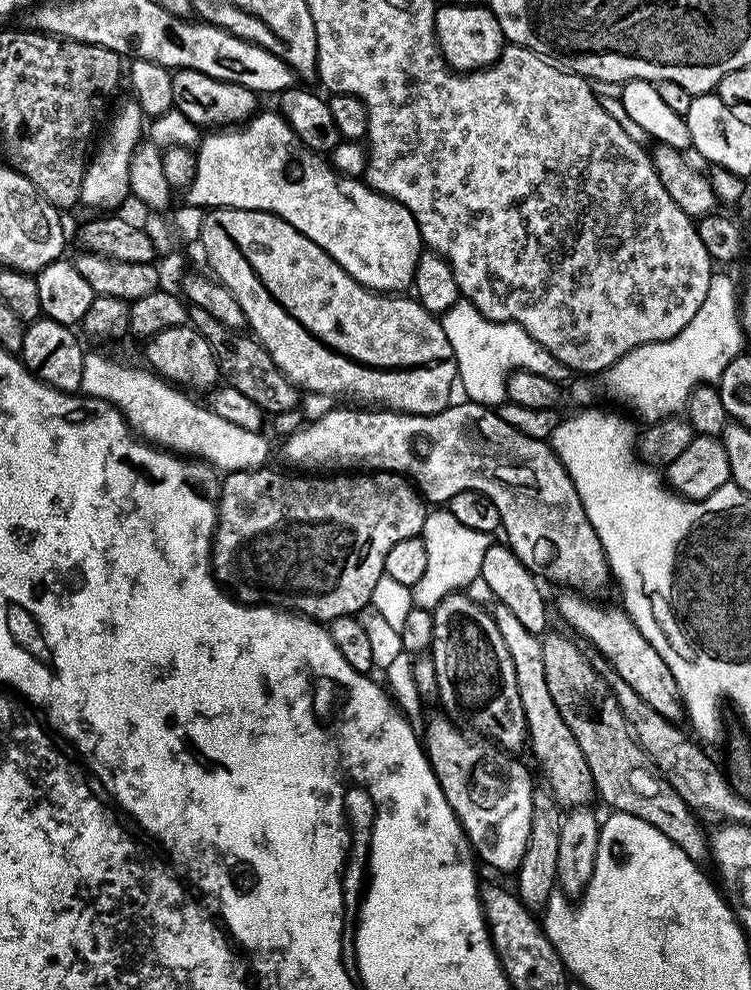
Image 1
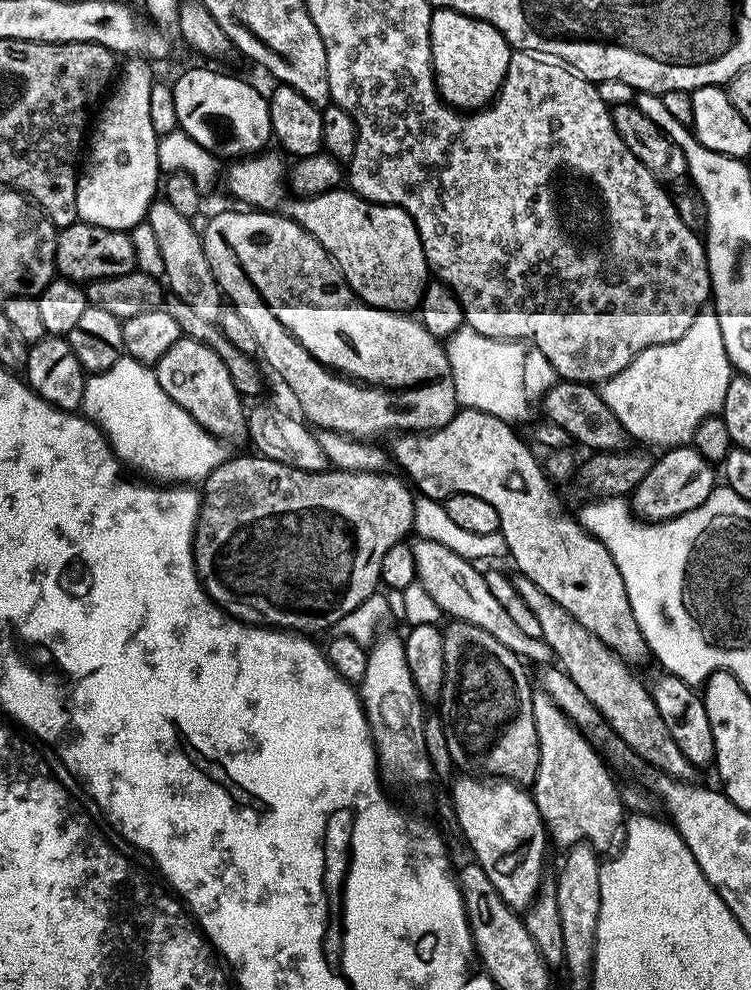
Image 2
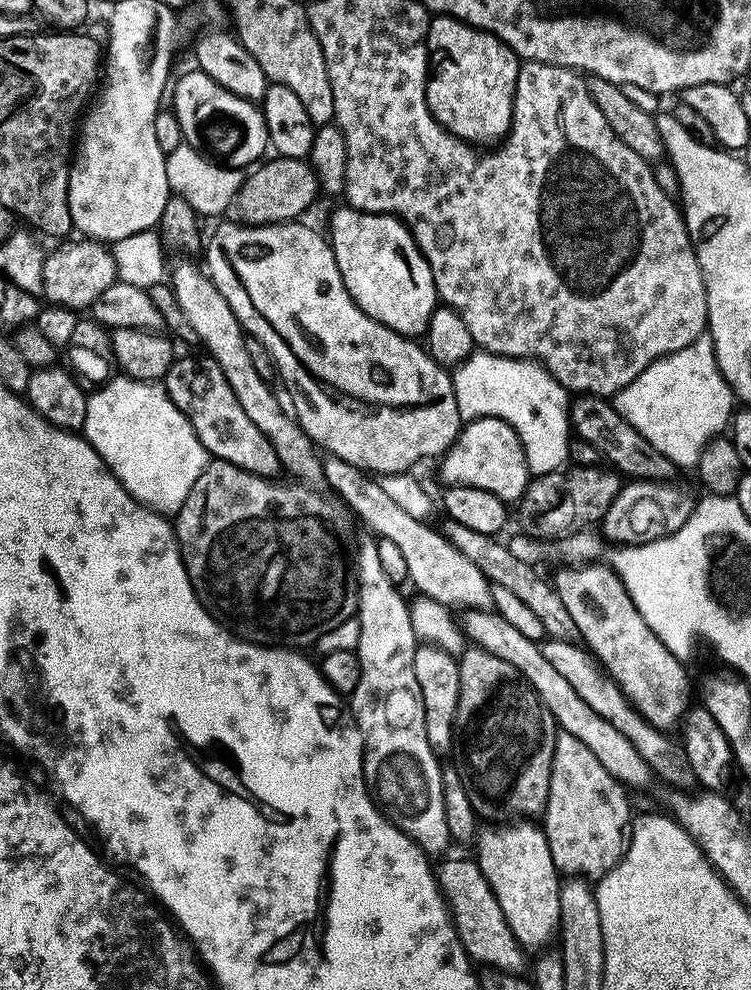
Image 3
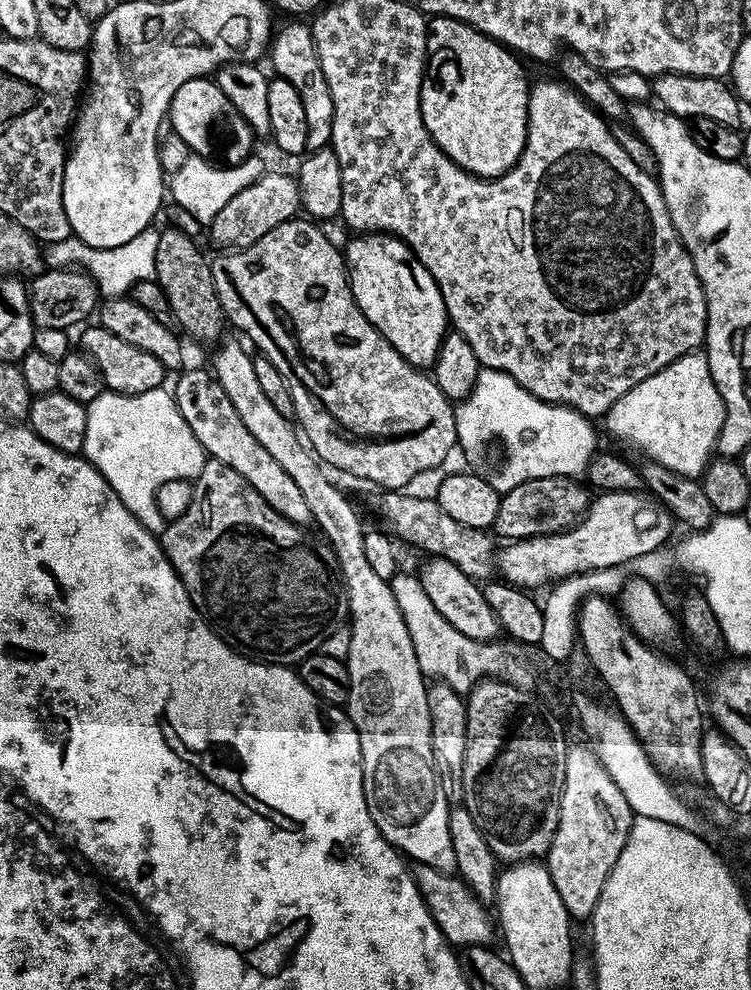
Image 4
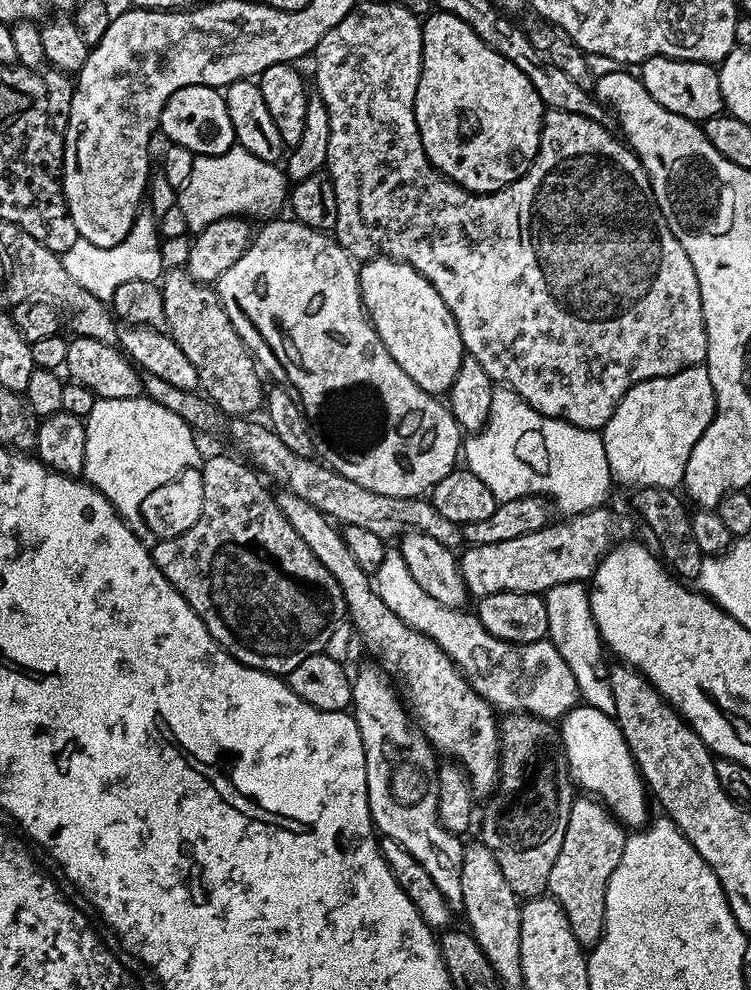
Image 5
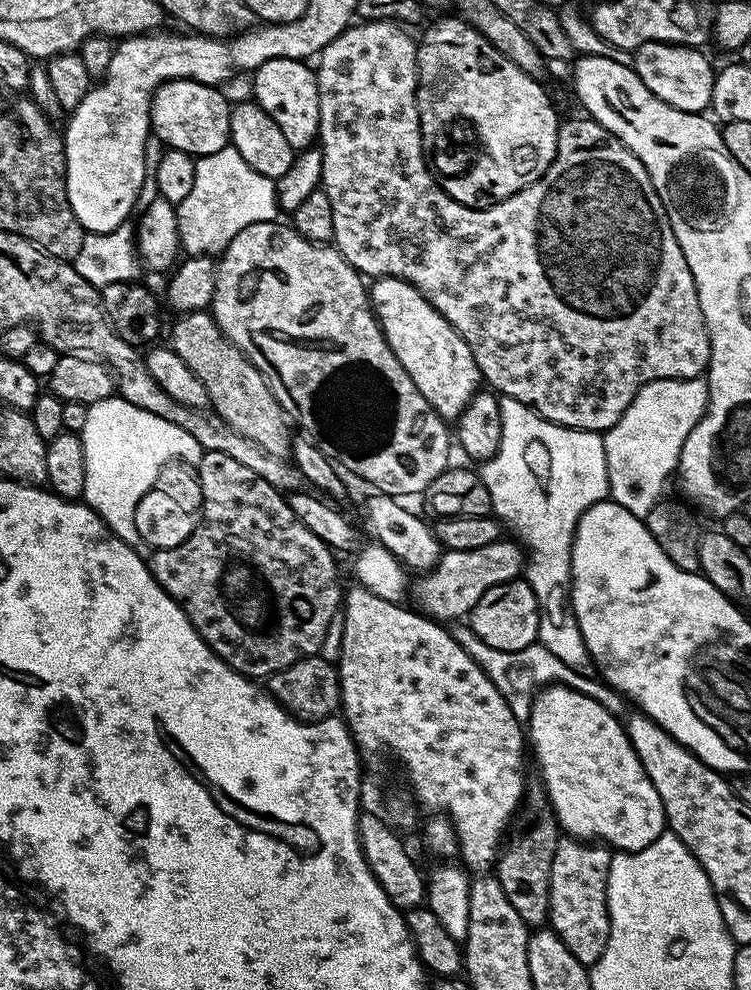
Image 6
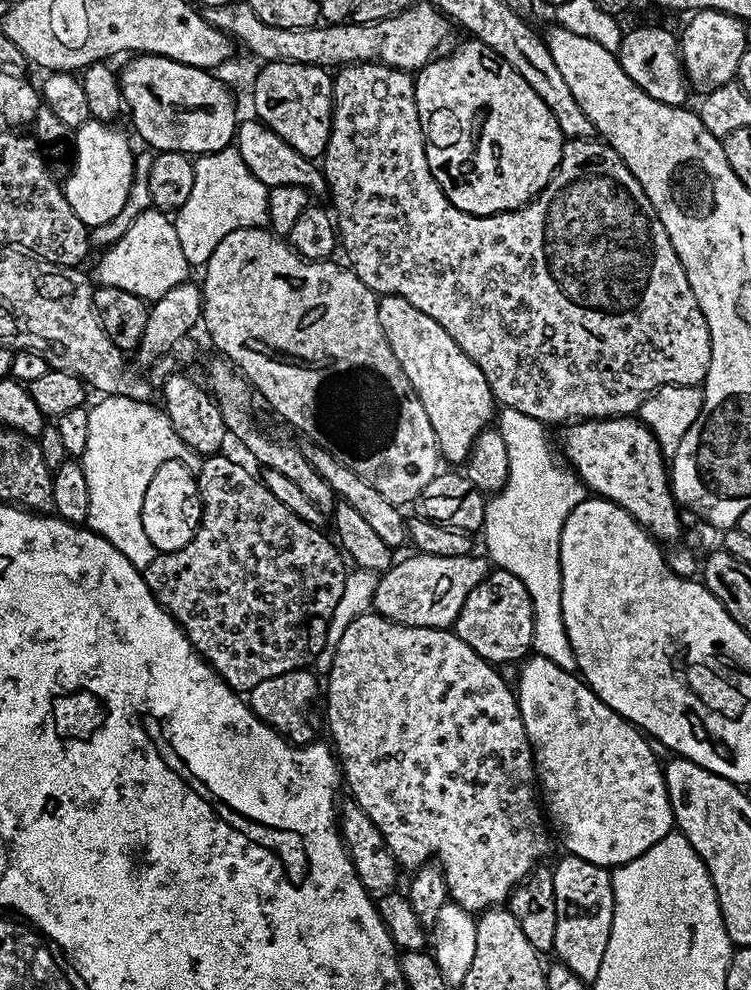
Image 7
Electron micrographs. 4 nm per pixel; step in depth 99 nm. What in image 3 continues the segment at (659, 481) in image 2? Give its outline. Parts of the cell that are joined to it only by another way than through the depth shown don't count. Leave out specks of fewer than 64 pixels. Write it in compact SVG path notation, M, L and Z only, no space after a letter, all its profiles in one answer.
M632 480L625 483L614 502L610 502L610 510L606 510L602 521L602 536L613 545L649 544L677 532L692 517L693 507L691 494L679 488L676 482Z

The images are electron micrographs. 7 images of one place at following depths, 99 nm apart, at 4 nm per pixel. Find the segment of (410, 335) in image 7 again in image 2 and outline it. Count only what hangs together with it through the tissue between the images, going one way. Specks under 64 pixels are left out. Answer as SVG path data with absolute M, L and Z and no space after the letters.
M344 186L293 200L293 204L286 209L287 215L301 224L328 251L328 257L340 269L344 281L352 287L357 300L372 308L385 308L388 312L405 314L411 313L419 305L424 285L430 280L430 269L422 250L420 235L410 214L395 208L393 204L375 204L364 200L357 192Z

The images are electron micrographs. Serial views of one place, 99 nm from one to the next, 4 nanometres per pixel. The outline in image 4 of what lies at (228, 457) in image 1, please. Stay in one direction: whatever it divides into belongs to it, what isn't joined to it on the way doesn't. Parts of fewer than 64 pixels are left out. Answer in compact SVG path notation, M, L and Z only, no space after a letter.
M164 388L146 390L142 394L127 396L117 392L105 391L94 402L87 405L86 442L84 443L83 457L110 482L114 494L122 498L122 506L138 518L138 522L146 530L157 534L164 531L165 518L159 512L156 495L164 482L175 479L195 481L199 476L206 459L206 453L198 438L186 426L186 418L178 410L173 393Z

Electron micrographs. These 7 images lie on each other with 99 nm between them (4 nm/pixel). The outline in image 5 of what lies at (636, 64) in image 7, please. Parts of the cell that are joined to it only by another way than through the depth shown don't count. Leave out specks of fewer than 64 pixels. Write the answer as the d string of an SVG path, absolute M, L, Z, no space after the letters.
M651 56L639 65L638 75L640 81L646 86L650 98L654 98L654 102L666 106L666 110L682 118L703 122L725 111L720 89L720 73L711 64L693 60L675 60L665 56Z

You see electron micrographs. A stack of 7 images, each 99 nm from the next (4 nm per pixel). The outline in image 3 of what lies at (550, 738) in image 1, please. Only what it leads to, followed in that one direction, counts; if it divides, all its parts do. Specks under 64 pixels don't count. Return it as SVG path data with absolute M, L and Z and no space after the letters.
M557 731L554 766L550 770L550 798L542 813L542 827L550 846L550 858L561 877L598 882L624 857L630 839L630 821L634 816L628 809L627 795L624 785L617 782L598 758L594 758L594 753L583 742L578 742L574 734Z

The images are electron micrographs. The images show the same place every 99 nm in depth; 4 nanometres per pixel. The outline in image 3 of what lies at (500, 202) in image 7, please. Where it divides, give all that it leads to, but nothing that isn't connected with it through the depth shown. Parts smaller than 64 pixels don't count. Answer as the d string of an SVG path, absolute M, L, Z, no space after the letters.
M436 14L428 22L428 62L426 98L434 119L467 144L484 146L487 140L499 141L512 122L520 57L494 34Z

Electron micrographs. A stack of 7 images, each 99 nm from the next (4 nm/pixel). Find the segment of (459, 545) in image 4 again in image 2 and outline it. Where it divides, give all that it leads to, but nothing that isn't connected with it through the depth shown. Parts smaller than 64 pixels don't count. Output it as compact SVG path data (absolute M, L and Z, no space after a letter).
M517 575L514 583L518 594L526 602L526 606L530 606L534 618L538 618L538 622L542 626L540 638L552 648L558 659L559 667L574 682L574 686L578 686L578 690L582 690L582 694L586 694L586 698L590 698L592 705L600 711L601 721L609 724L614 730L614 734L618 734L618 738L622 738L622 742L626 742L626 746L630 746L630 750L634 750L634 754L638 754L638 758L642 758L652 768L665 772L673 780L691 781L692 774L694 774L693 764L688 761L686 754L682 754L682 750L678 750L678 742L674 742L674 738L670 738L670 730L666 730L666 722L654 702L649 685L643 684L632 673L635 671L630 667L628 661L623 660L614 650L610 650L610 646L606 646L606 642L598 639L593 632L586 630L586 626L582 626L582 622L578 622L578 618L574 618L574 614L570 614L562 606L558 606L558 602L554 602L554 598L550 598L550 594L546 594L546 590L534 586L534 582L530 582L528 576Z

